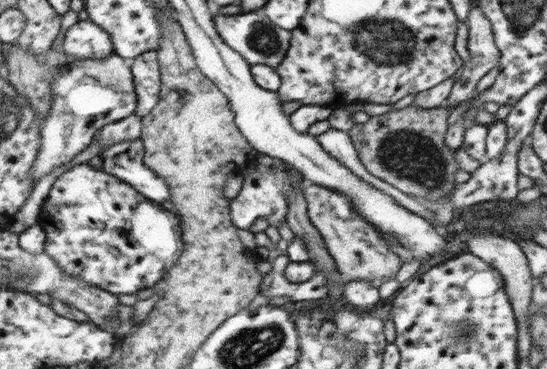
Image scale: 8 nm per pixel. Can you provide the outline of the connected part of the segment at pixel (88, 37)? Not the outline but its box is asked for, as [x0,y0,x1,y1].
[61,19,116,59]

